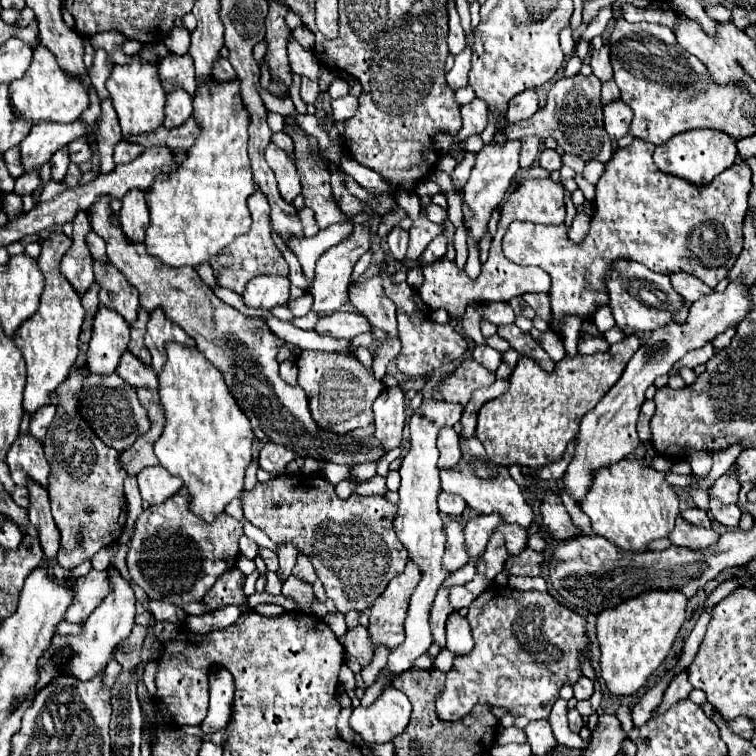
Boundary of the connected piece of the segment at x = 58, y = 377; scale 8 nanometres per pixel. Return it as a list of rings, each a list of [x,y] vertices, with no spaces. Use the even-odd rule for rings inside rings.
[[[51,232],[49,238],[41,244],[41,254],[37,258],[39,270],[45,276],[41,302],[35,314],[27,318],[15,332],[15,344],[19,346],[27,364],[27,386],[23,392],[23,406],[29,414],[49,404],[49,392],[53,392],[67,378],[69,368],[75,364],[75,358],[79,354],[79,334],[85,310],[81,306],[81,296],[59,270],[59,262],[63,254],[69,250],[69,246],[71,238],[61,232]]]

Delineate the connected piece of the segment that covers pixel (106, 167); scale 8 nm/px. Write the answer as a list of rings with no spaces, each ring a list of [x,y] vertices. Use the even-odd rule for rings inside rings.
[[[109,98],[101,102],[101,108],[103,108],[103,114],[97,126],[97,146],[101,154],[101,172],[109,172],[115,168],[113,148],[121,140],[121,128],[117,122],[117,112],[113,110]]]

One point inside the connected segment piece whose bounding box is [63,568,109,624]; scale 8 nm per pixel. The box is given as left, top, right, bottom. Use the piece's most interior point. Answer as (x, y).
(93, 587)

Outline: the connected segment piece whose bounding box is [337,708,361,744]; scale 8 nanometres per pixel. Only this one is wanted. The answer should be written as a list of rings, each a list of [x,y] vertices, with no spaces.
[[[342,708],[337,719],[337,728],[341,738],[349,743],[358,744],[360,737],[354,733],[349,726],[349,718],[351,716],[351,708]]]

